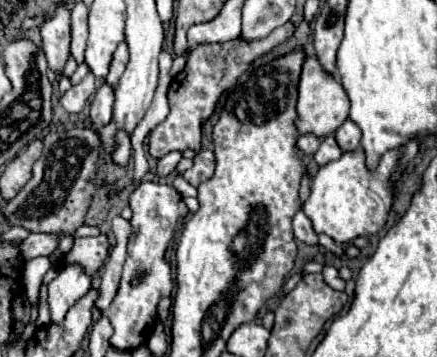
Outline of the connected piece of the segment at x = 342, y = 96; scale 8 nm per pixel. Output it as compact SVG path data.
M307 58L303 68L301 68L301 78L299 78L299 88L297 88L297 130L299 134L313 134L317 138L325 138L333 134L349 114L349 98L343 90L343 86L327 72L323 72L321 64L317 58Z

